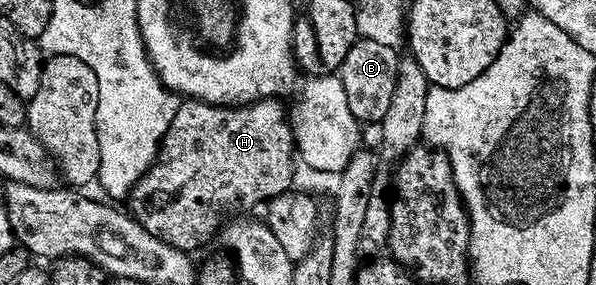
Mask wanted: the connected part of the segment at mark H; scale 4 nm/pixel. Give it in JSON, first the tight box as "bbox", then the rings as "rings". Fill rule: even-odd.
{"bbox":[128,98,296,252],"rings":[[[259,98],[256,102],[248,102],[245,106],[213,106],[207,102],[199,102],[197,100],[186,100],[181,103],[176,112],[176,116],[172,116],[172,124],[168,128],[168,132],[164,132],[162,137],[162,145],[158,147],[158,157],[155,158],[154,164],[146,169],[146,174],[140,176],[140,180],[130,189],[128,195],[129,213],[138,221],[145,230],[152,232],[152,236],[156,236],[160,240],[164,240],[169,246],[174,246],[178,250],[194,252],[197,246],[202,246],[210,237],[219,233],[220,227],[223,225],[224,217],[222,213],[225,210],[238,210],[242,212],[250,212],[254,205],[265,203],[271,198],[287,193],[291,189],[290,186],[294,182],[294,162],[296,166],[296,147],[294,144],[294,129],[290,126],[287,107],[281,106],[278,98]]]}

